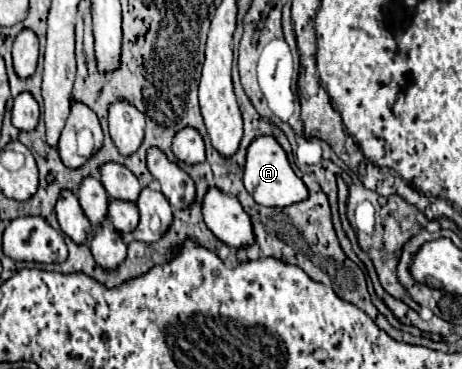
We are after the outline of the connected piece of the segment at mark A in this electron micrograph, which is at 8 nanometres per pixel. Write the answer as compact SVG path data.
M257 136L245 150L245 166L243 166L243 182L245 190L255 198L257 204L263 206L291 206L307 198L305 184L289 166L285 150L273 136Z

